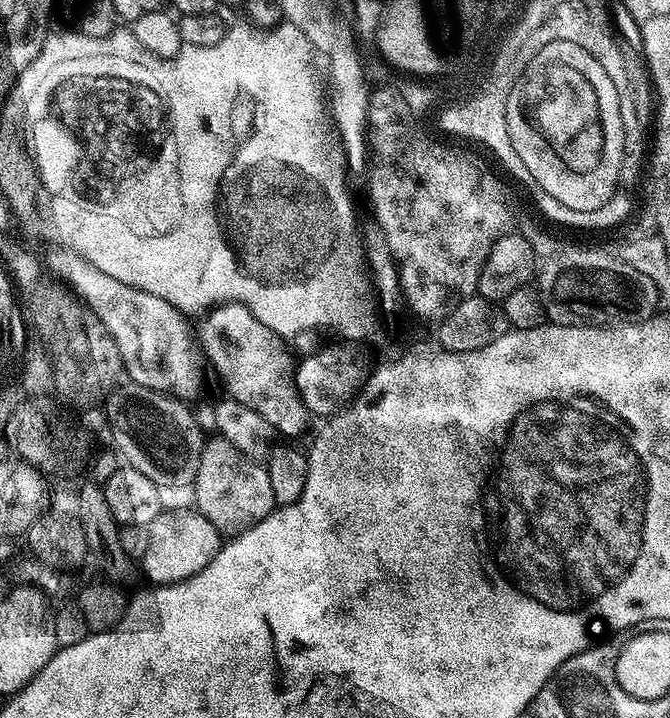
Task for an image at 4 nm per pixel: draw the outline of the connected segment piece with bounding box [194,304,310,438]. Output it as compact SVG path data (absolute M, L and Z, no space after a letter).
M221 304L203 317L200 329L194 335L200 351L210 368L216 371L218 379L224 383L229 397L242 406L250 406L266 422L270 422L273 433L284 438L296 438L310 421L310 413L302 402L296 385L297 361L288 353L285 337L274 334L270 326L262 326L258 318L245 304Z

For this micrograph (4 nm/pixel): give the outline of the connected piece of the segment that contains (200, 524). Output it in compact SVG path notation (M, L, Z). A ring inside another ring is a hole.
M162 510L158 518L148 525L150 546L142 561L144 572L153 585L177 584L194 574L198 574L218 554L222 543L222 534L200 512L168 512Z

